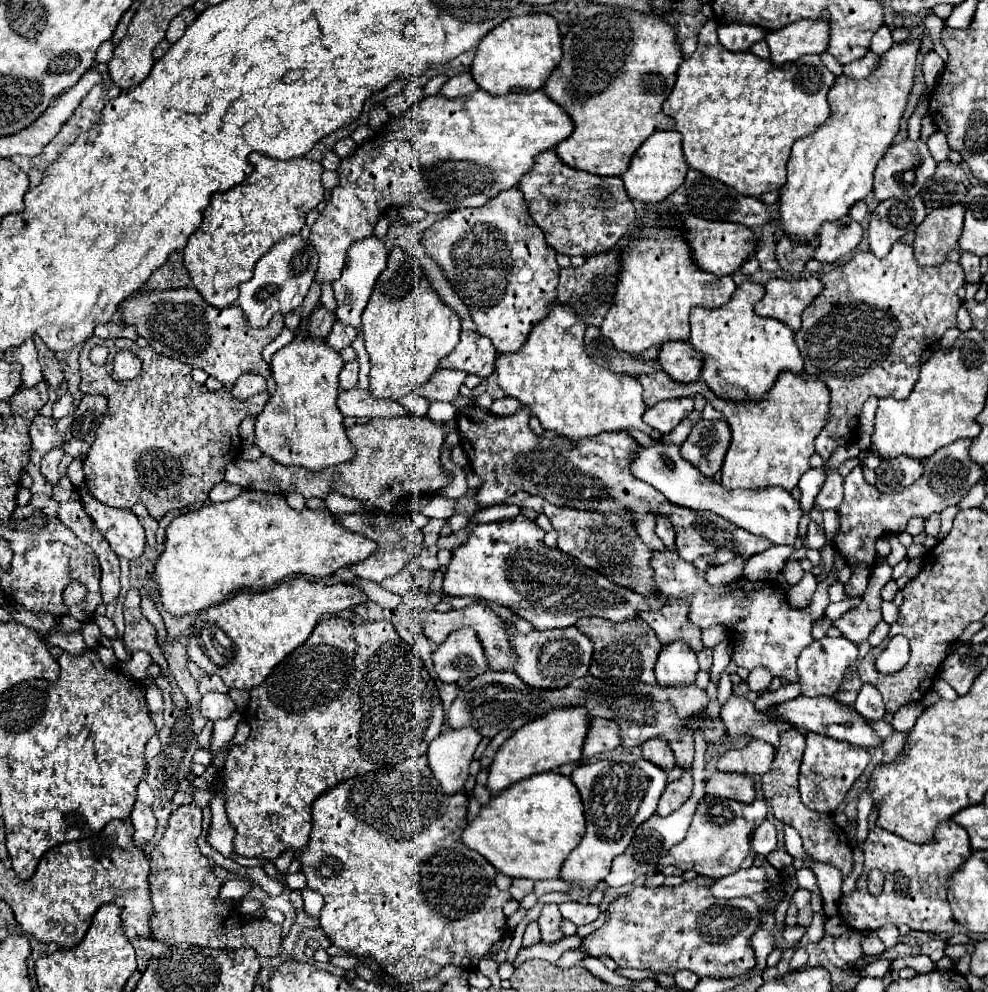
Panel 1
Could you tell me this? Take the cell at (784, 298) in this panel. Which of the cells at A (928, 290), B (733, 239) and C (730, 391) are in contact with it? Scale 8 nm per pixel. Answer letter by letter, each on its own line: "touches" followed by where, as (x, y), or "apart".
A: touches (811, 303)
B: apart
C: touches (770, 317)

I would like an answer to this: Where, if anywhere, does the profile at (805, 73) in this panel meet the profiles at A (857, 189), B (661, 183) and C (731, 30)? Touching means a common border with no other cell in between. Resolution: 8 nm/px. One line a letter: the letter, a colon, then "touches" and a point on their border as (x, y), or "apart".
A: touches (810, 134)
B: touches (681, 147)
C: touches (724, 46)

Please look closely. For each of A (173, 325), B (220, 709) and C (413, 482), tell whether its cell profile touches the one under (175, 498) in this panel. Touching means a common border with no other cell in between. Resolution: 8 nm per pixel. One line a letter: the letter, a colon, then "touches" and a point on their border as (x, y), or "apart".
A: touches (170, 357)
B: apart
C: touches (226, 466)

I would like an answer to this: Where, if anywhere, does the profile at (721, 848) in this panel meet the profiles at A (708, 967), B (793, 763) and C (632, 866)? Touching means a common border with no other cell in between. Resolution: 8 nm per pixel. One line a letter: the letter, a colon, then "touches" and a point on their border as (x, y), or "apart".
A: touches (707, 876)
B: touches (767, 804)
C: touches (686, 831)

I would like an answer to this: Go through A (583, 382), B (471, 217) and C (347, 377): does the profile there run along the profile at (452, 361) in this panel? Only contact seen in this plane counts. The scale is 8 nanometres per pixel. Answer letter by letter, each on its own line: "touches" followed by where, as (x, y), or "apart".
A: touches (494, 361)
B: touches (490, 341)
C: apart

